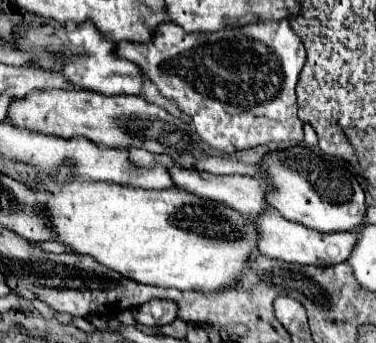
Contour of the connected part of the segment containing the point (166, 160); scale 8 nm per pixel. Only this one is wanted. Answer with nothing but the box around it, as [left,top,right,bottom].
[129,150,173,168]

